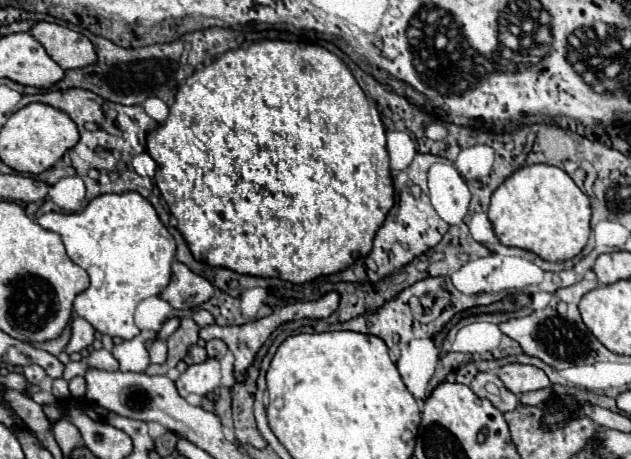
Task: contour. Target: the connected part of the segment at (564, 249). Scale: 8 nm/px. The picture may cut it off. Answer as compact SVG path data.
M532 164L512 172L492 192L488 218L504 246L532 250L550 262L570 260L582 252L590 236L590 198L562 168Z

